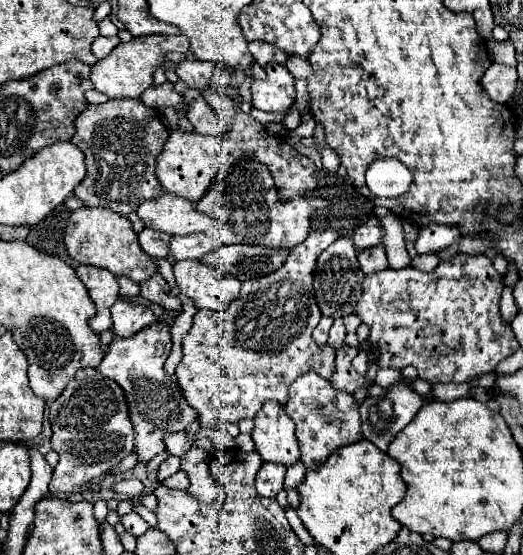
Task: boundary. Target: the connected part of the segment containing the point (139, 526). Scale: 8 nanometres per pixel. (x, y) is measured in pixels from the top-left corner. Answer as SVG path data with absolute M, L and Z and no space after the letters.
M132 511L132 513L128 513L128 515L122 515L120 523L124 525L124 529L126 529L128 533L132 533L136 538L140 537L142 533L146 533L146 529L148 529L148 523L146 523L136 511Z

